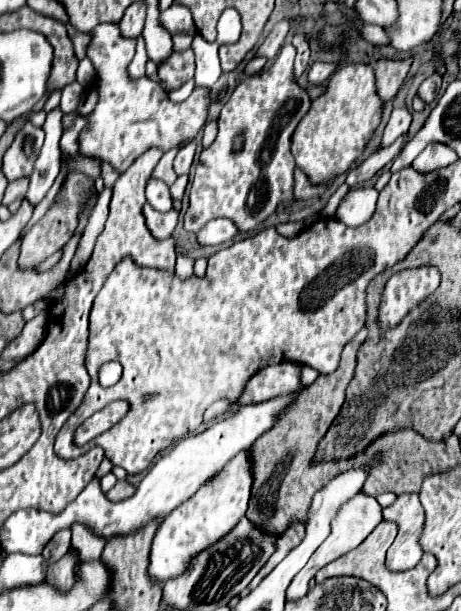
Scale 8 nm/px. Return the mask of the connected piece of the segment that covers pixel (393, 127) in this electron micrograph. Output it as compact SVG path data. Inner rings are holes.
M393 108L391 112L391 118L385 126L385 132L383 132L383 138L381 138L381 148L387 148L391 146L399 136L407 134L409 130L409 124L411 124L411 112L407 108Z

